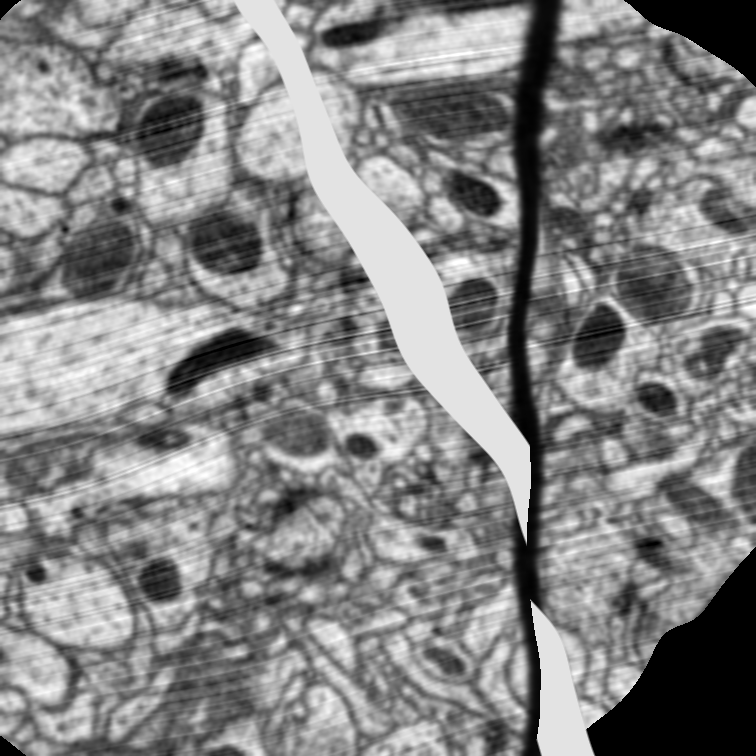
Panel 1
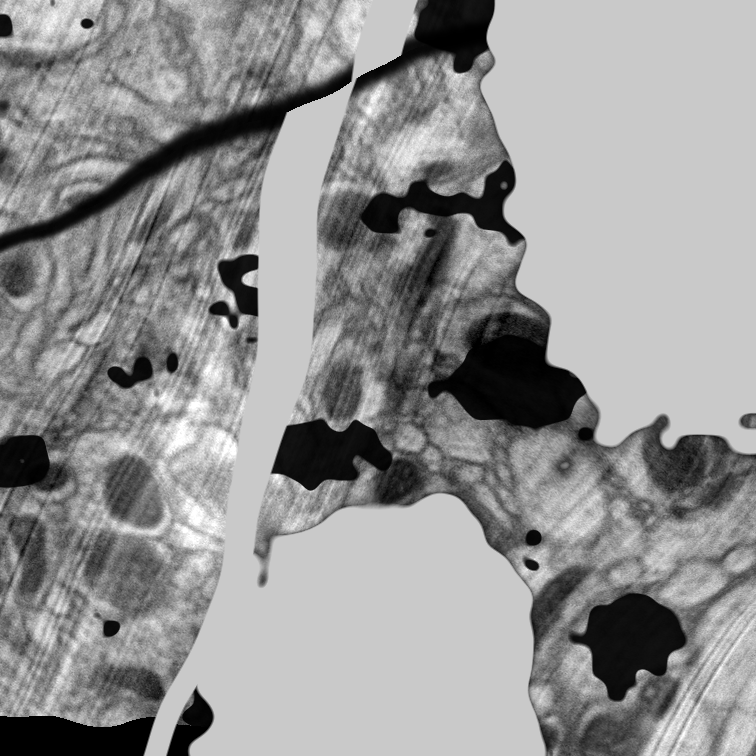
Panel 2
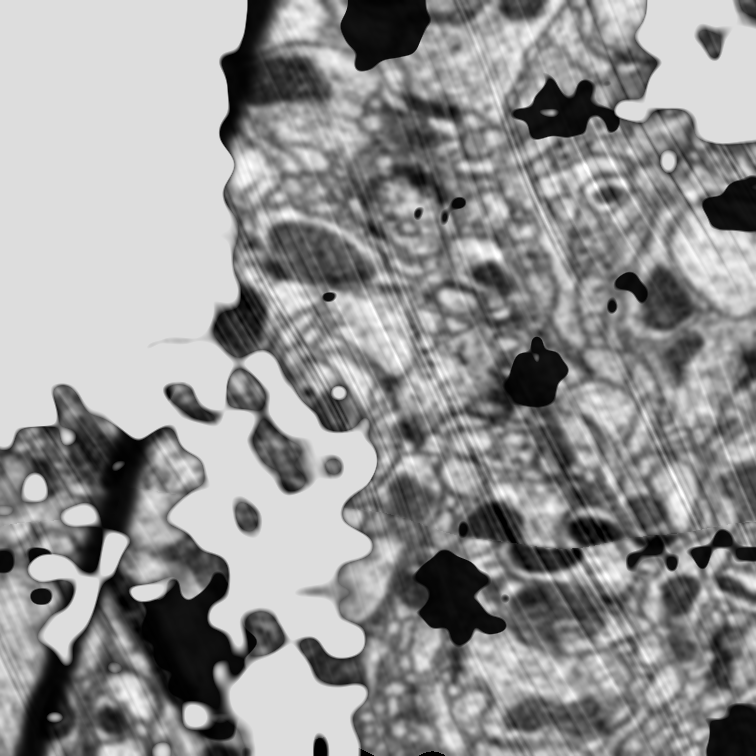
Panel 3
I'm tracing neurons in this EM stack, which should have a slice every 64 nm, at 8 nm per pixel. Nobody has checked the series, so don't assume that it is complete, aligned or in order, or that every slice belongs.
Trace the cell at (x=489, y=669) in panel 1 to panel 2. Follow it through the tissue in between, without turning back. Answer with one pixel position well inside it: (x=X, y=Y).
(x=33, y=202)

